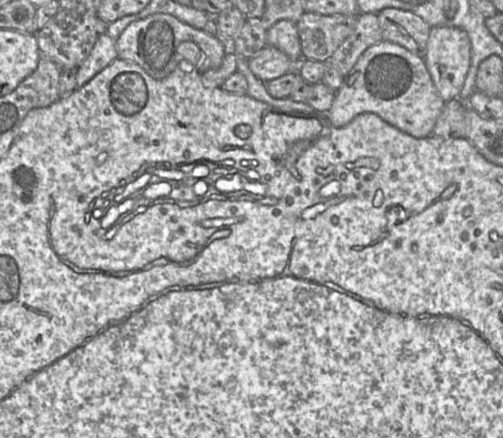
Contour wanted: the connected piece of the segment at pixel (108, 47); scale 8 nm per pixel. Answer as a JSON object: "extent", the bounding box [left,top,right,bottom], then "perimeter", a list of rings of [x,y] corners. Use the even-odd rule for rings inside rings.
{"extent":[77,35,118,89],"perimeter":[[[101,35],[89,56],[77,68],[77,89],[83,87],[117,58],[118,53],[115,40],[109,35]]]}

